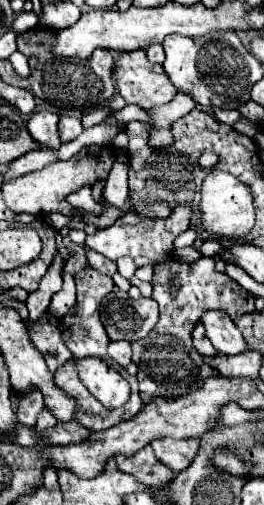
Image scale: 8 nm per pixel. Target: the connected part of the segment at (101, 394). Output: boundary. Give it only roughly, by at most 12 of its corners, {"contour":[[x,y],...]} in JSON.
{"contour":[[78,359],[81,382],[105,407],[129,399],[129,383],[102,359]]}

